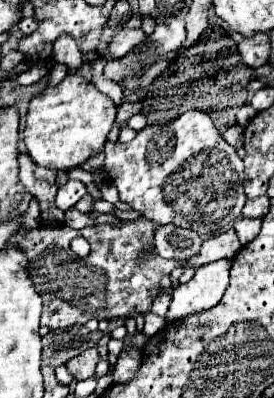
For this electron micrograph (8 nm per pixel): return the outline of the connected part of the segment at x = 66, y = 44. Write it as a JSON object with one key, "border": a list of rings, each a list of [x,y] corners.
{"border":[[[61,34],[55,44],[53,44],[53,58],[55,62],[67,64],[69,70],[79,70],[83,60],[81,60],[81,52],[77,48],[77,42],[73,40],[71,34]]]}

